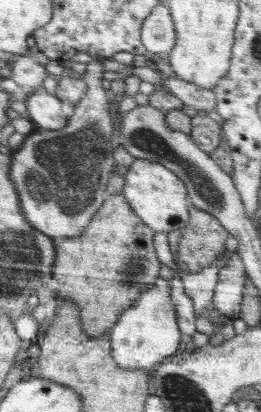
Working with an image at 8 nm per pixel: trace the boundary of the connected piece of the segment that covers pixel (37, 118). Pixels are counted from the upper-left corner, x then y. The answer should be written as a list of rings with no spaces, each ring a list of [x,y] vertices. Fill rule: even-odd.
[[[44,88],[31,90],[26,104],[38,129],[61,131],[66,126],[67,116],[61,112],[61,99]]]

